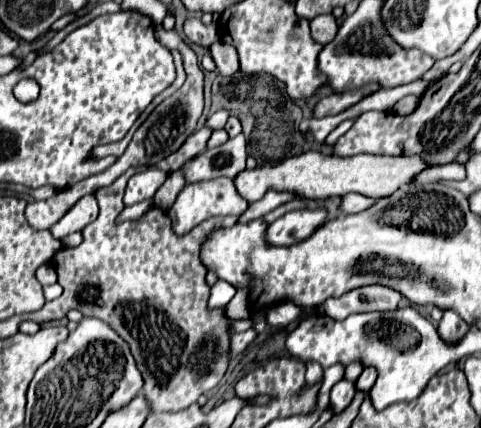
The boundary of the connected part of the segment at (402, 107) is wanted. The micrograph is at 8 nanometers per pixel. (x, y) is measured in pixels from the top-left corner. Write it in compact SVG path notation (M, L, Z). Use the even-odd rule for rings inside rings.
M406 95L394 105L396 115L410 115L418 107L418 97L416 95Z

